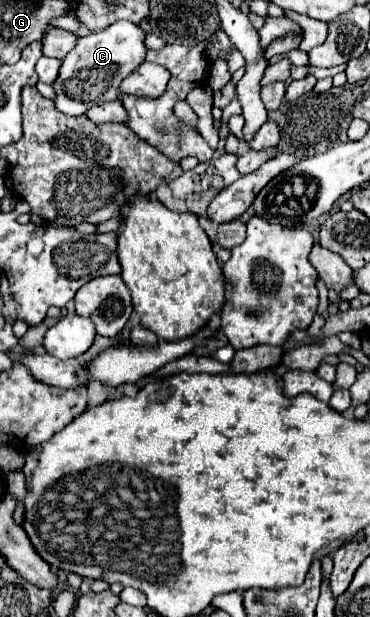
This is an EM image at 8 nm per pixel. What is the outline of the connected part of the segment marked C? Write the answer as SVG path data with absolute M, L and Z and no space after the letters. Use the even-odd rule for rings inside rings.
M117 21L103 31L77 39L75 47L61 61L59 75L53 81L55 107L61 113L77 117L91 109L91 105L101 105L105 101L117 99L119 83L123 81L123 77L127 77L127 73L131 73L145 61L147 49L143 45L143 39L145 31L131 21Z

